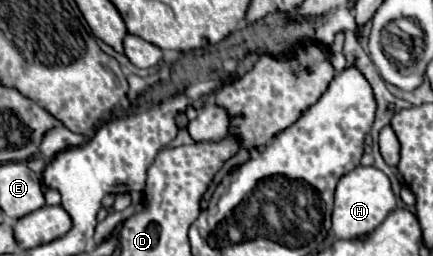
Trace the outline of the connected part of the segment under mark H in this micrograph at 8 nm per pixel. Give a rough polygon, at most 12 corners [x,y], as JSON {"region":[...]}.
{"region":[[356,166],[338,180],[332,232],[372,232],[396,208],[388,176]]}

